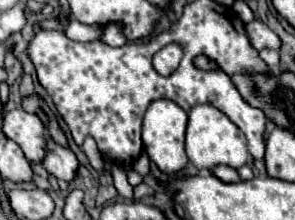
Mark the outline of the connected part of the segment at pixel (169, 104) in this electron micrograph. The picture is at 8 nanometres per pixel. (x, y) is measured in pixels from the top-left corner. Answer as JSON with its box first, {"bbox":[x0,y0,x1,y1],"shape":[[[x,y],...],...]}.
{"bbox":[142,99,188,175],"shape":[[[170,99],[152,101],[146,115],[144,115],[144,125],[142,125],[144,151],[148,153],[150,161],[154,161],[158,165],[158,169],[168,173],[168,175],[178,173],[188,163],[188,157],[186,157],[186,151],[184,151],[186,123],[188,123],[188,113]]]}

